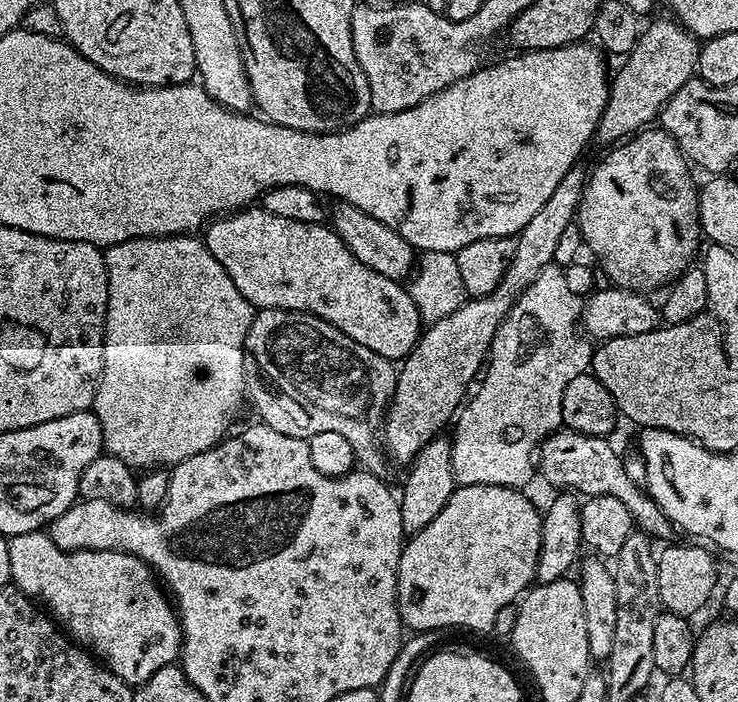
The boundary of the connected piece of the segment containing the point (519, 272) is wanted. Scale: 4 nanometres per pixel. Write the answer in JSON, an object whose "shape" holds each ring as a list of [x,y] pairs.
{"shape":[[[572,168],[566,178],[558,182],[554,194],[546,198],[538,214],[534,214],[534,218],[530,218],[530,222],[526,222],[524,229],[518,233],[516,252],[512,255],[512,263],[509,264],[500,285],[490,295],[468,298],[448,317],[429,323],[421,331],[420,340],[412,347],[412,352],[404,357],[399,365],[396,388],[386,409],[388,417],[384,420],[382,448],[401,466],[411,462],[426,442],[441,435],[453,423],[454,417],[469,395],[468,383],[472,379],[475,381],[485,367],[498,326],[516,305],[516,299],[524,288],[530,286],[530,282],[547,264],[553,263],[552,255],[558,241],[562,239],[566,226],[574,223],[576,211],[580,208],[586,183],[586,172],[583,172],[582,168]]]}

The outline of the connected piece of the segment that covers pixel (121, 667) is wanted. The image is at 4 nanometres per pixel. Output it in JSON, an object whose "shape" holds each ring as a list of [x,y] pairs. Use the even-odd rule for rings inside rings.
{"shape":[[[44,530],[11,537],[8,549],[11,583],[25,596],[43,605],[57,625],[75,643],[91,652],[115,676],[122,678],[130,686],[139,686],[145,684],[154,674],[158,674],[162,666],[177,663],[182,652],[180,617],[176,615],[173,601],[162,587],[157,573],[145,560],[141,560],[139,556],[131,556],[128,552],[95,552],[85,548],[77,552],[67,552],[54,546]]]}

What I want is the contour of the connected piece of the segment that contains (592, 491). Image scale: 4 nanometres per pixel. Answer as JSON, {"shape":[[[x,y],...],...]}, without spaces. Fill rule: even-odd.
{"shape":[[[567,430],[551,432],[538,446],[539,475],[541,472],[545,482],[553,484],[556,490],[567,490],[584,498],[590,496],[618,498],[626,505],[626,510],[630,510],[633,525],[639,531],[657,541],[664,540],[660,542],[671,541],[674,525],[668,521],[666,514],[662,514],[662,510],[641,485],[626,478],[621,453],[619,451],[616,453],[608,443],[609,441],[603,436],[587,436],[581,432]]]}

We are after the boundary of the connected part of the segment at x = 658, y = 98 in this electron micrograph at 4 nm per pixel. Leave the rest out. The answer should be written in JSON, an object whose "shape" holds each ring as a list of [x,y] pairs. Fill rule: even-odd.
{"shape":[[[665,14],[661,20],[656,20],[652,25],[641,31],[634,50],[628,53],[624,64],[611,77],[608,86],[608,101],[600,115],[600,121],[596,124],[594,133],[595,143],[608,144],[604,146],[615,146],[633,136],[637,132],[649,127],[659,117],[661,108],[664,107],[671,96],[678,94],[682,86],[686,86],[688,80],[693,79],[696,72],[696,63],[700,57],[701,41],[693,36],[679,20],[671,15]]]}

